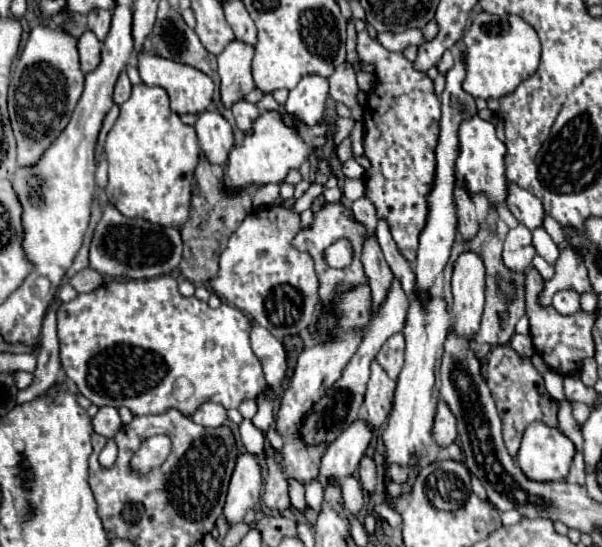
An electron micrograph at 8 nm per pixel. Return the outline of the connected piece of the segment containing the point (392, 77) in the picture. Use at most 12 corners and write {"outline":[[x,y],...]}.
{"outline":[[366,31],[366,197],[414,265],[434,183],[432,79]]}

